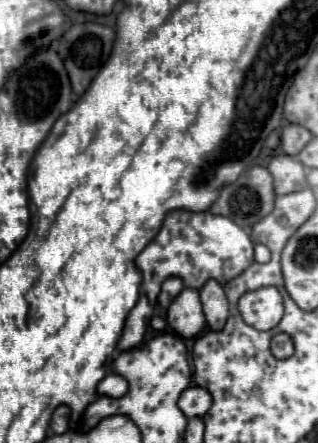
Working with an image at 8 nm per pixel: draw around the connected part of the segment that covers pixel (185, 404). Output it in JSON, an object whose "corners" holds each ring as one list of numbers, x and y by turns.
{"corners":[[188,387,178,399,178,407,188,419,202,417,210,405,212,405,212,397,202,387]]}

